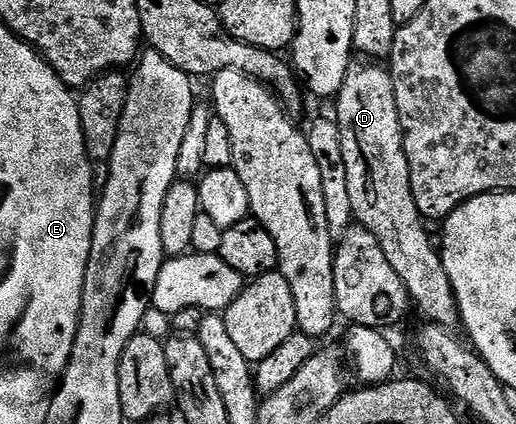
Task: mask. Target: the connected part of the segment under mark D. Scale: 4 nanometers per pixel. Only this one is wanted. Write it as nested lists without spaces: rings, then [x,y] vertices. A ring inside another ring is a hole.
[[[380,62],[364,63],[368,64],[357,63],[348,71],[346,82],[334,100],[353,210],[384,245],[392,265],[406,282],[415,307],[420,307],[433,321],[455,325],[461,319],[456,294],[441,249],[432,245],[429,225],[416,203],[417,192],[412,188],[412,166],[404,149],[404,131],[391,71]]]

